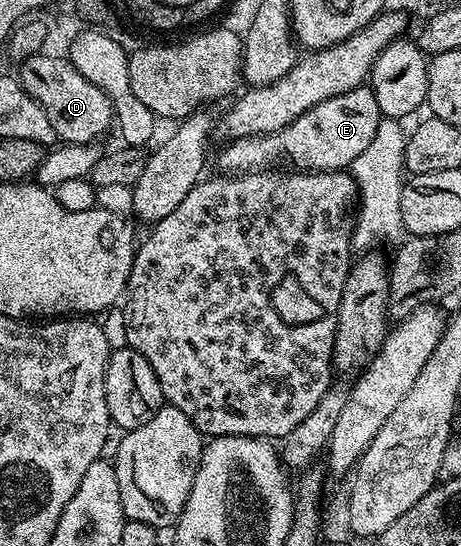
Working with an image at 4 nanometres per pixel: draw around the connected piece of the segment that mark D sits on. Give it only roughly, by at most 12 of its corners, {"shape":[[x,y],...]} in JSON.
{"shape":[[66,58],[18,64],[63,143],[113,127],[109,97]]}

